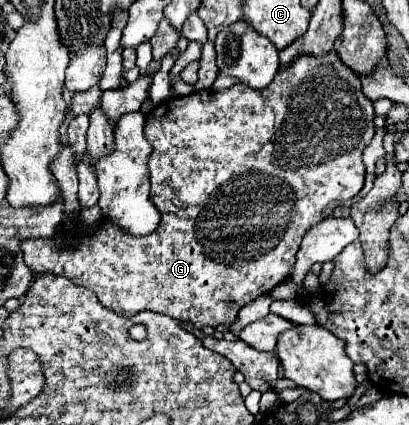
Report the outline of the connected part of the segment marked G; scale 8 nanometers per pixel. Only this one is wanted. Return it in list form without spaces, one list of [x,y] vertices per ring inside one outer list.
[[[335,53],[297,55],[287,65],[287,69],[281,69],[275,75],[275,79],[271,81],[271,85],[265,89],[251,89],[243,83],[237,83],[237,85],[223,89],[223,91],[203,89],[203,91],[195,91],[195,93],[185,95],[185,97],[167,99],[147,115],[147,123],[145,123],[147,141],[153,147],[153,153],[151,153],[149,163],[147,163],[149,173],[151,173],[151,201],[161,213],[161,223],[159,223],[157,231],[147,235],[147,237],[133,237],[131,239],[131,235],[125,235],[113,223],[109,223],[107,219],[101,219],[95,235],[85,235],[79,229],[77,221],[63,221],[59,231],[63,231],[65,235],[71,235],[71,237],[75,233],[75,245],[71,249],[59,249],[59,247],[55,247],[55,239],[23,241],[21,249],[25,255],[25,263],[33,273],[47,273],[49,271],[55,275],[63,275],[63,277],[71,279],[75,285],[81,285],[81,287],[95,291],[99,301],[105,307],[109,307],[121,315],[135,315],[135,313],[147,309],[153,313],[169,315],[173,319],[191,321],[195,325],[195,329],[201,329],[205,325],[211,325],[211,327],[229,325],[237,317],[237,307],[253,301],[259,295],[269,293],[279,283],[283,283],[291,277],[295,257],[297,257],[297,251],[301,247],[301,239],[305,237],[305,233],[313,225],[323,221],[325,207],[333,201],[351,201],[361,191],[363,181],[365,181],[365,167],[361,161],[361,153],[371,143],[371,139],[375,135],[373,119],[375,119],[373,101],[363,95],[357,73],[351,71]]]

